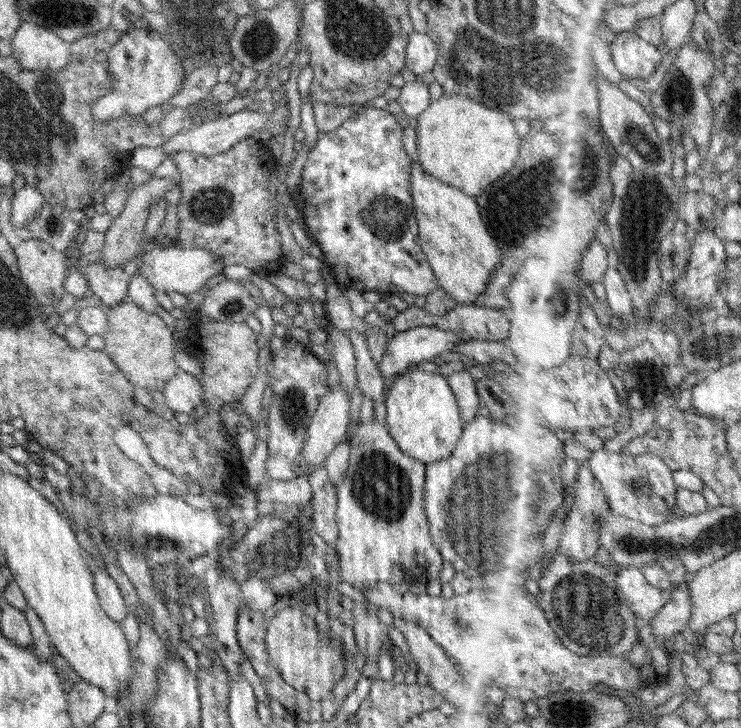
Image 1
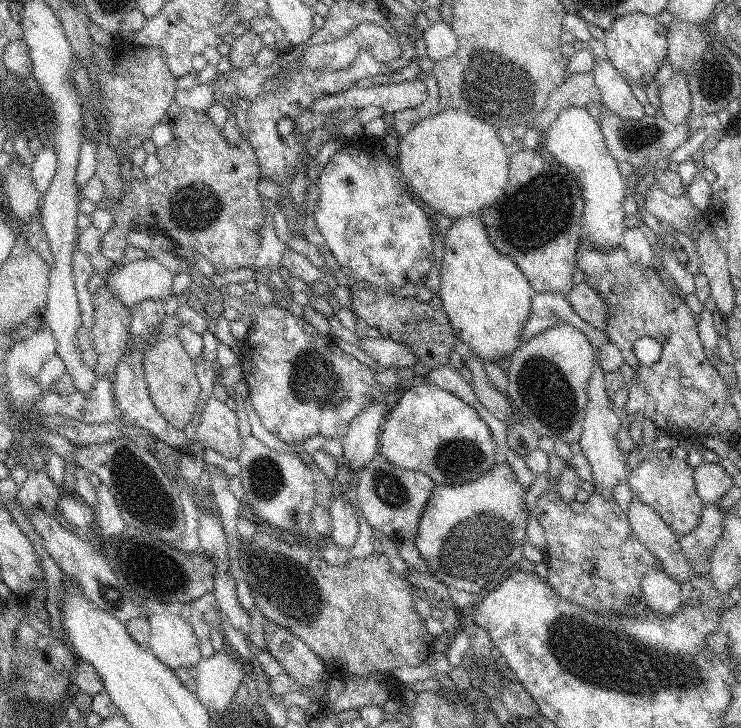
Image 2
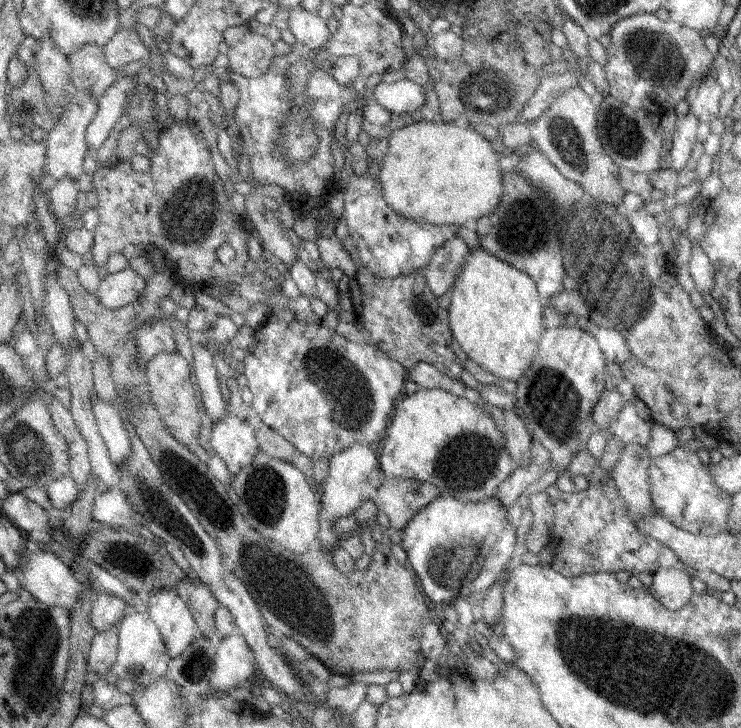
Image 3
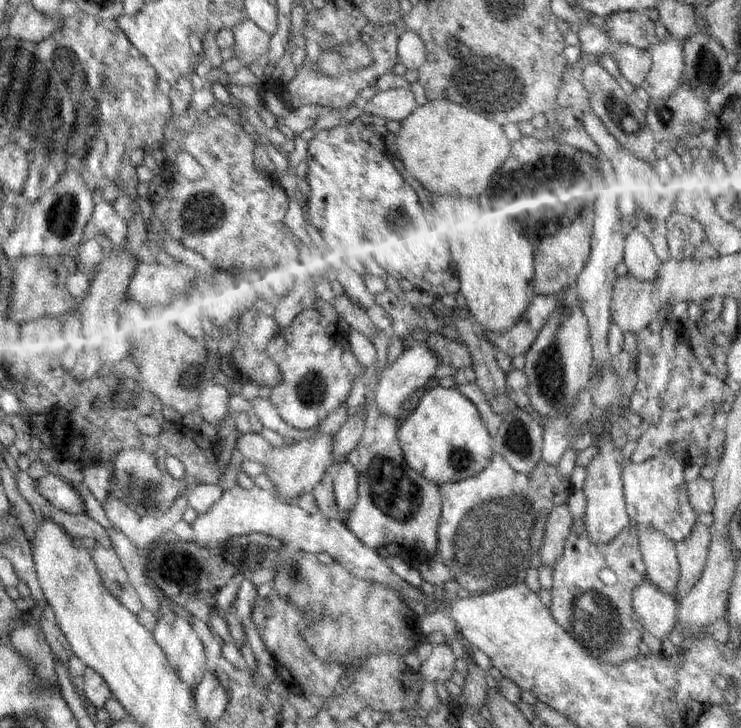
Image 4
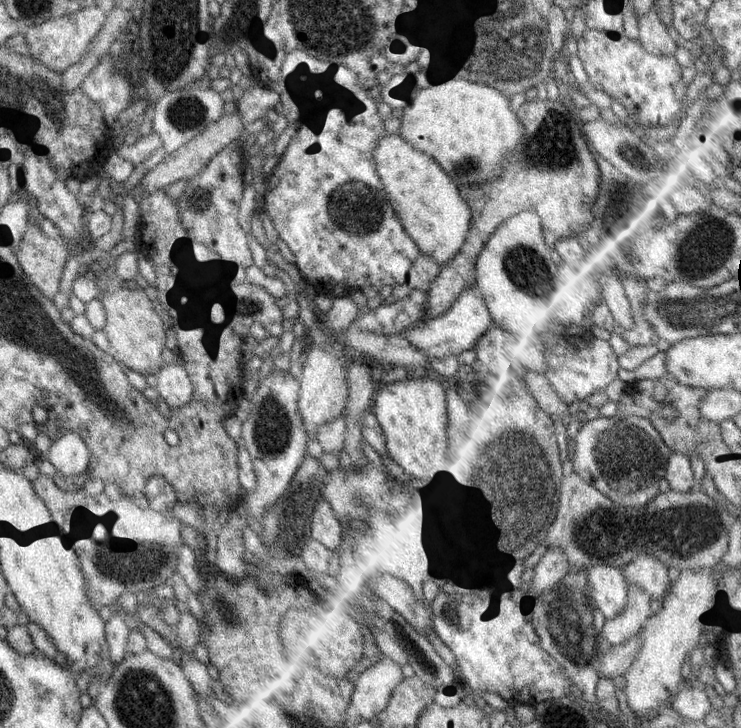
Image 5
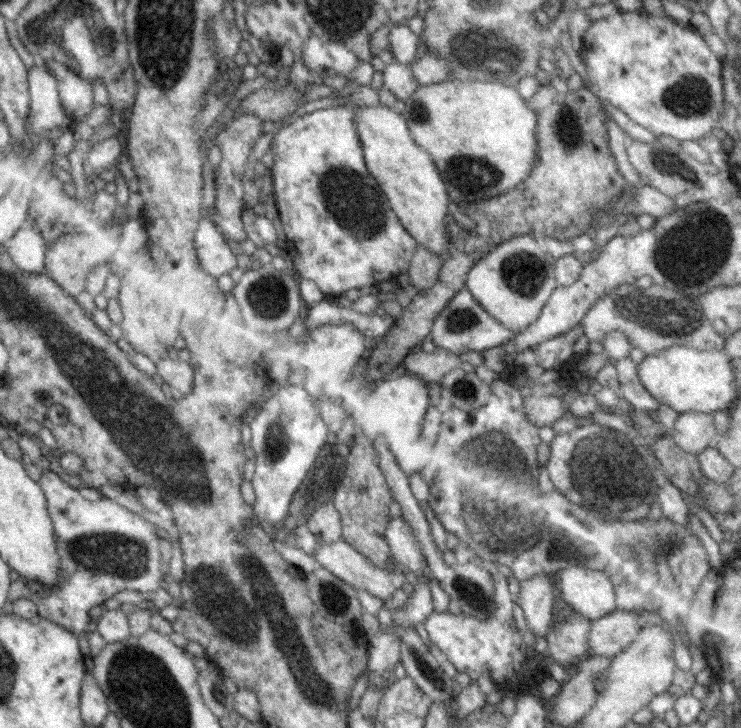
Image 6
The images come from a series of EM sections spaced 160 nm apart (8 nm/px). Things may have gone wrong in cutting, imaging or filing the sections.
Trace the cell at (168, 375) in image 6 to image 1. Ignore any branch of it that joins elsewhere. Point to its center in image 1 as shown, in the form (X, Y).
(182, 394)

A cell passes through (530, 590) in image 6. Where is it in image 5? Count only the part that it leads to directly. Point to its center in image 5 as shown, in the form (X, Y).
(553, 565)

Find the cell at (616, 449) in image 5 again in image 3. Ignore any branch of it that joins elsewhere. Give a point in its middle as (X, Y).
(682, 493)

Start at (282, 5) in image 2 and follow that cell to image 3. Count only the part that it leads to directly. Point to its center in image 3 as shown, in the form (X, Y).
(307, 29)

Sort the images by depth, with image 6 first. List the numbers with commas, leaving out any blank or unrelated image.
6, 5, 1, 4, 2, 3

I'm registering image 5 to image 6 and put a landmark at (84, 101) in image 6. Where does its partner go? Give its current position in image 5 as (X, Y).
(90, 114)

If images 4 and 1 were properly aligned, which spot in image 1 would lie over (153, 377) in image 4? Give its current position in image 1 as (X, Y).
(135, 370)

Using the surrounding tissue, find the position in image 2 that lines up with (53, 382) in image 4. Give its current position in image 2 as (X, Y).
(46, 377)

